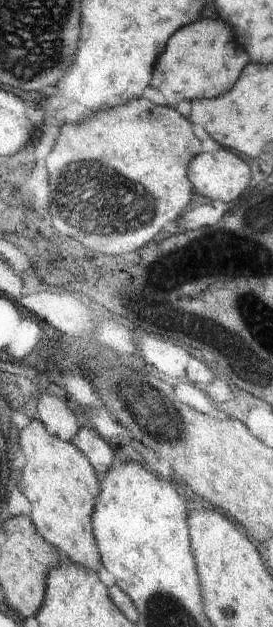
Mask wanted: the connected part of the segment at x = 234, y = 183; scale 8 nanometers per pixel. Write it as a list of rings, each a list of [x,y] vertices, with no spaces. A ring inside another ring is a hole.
[[[220,147],[218,150],[203,152],[193,158],[189,164],[189,179],[194,183],[196,192],[211,198],[214,203],[221,201],[227,204],[235,200],[249,186],[251,168],[243,158],[237,156],[235,151],[227,147]]]

